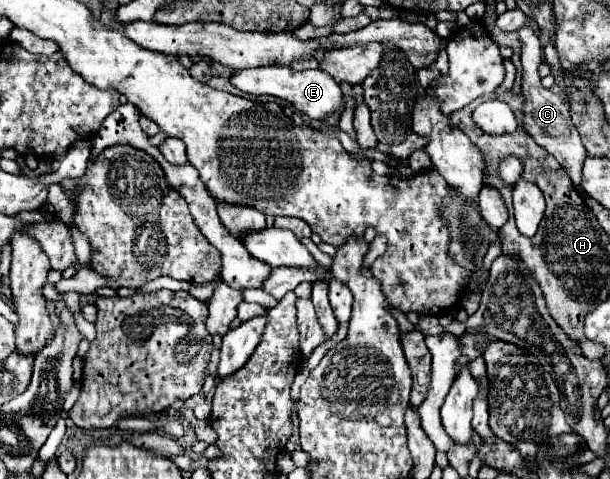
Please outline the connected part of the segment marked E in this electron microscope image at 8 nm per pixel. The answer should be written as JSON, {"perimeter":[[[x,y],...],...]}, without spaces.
{"perimeter":[[[259,66],[259,68],[249,68],[249,70],[237,70],[231,76],[231,82],[235,88],[247,94],[255,94],[255,96],[267,94],[267,96],[283,98],[313,120],[325,120],[327,116],[337,114],[343,108],[341,86],[323,70],[295,72],[291,66]]]}

